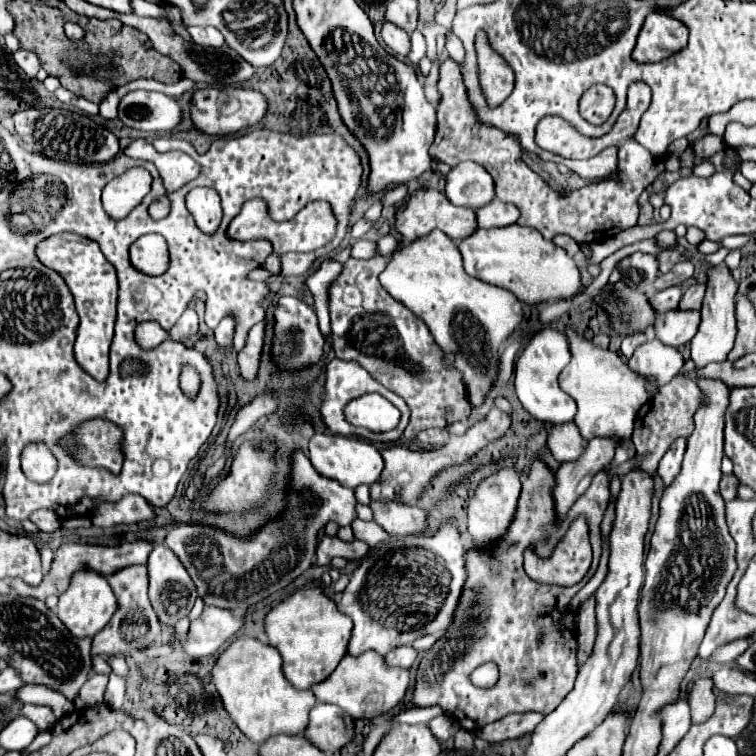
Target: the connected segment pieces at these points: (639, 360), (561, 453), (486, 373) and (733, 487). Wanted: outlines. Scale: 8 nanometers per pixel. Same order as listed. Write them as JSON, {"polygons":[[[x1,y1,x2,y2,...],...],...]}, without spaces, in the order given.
{"polygons":[[[652,339,634,351,634,355,628,359,628,365,634,373,642,375,650,383,650,393,656,395,660,385,670,383,670,379,680,373,684,357,678,349]],[[574,421,552,425,548,431,548,449,560,463,574,461,586,449,586,439,578,435,578,427]],[[432,231,416,241,398,241,390,263,380,273,380,283,426,323,446,353,454,353,454,367,462,371,468,399,472,405,480,405,496,377,498,347,522,321,522,307,516,295,470,277,462,267,456,243,442,231]],[[732,473,730,475,722,475,722,481,720,481,720,493,724,497,724,501,732,501,736,495,738,495,738,477,734,477]]]}

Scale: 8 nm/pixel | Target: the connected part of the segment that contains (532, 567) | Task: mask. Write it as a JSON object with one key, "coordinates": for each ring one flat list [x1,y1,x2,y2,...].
{"coordinates":[[578,515,566,535,556,543,556,547,552,549,552,553,548,557,540,557,534,547,530,547,530,551,526,551,524,555,524,567,526,573,530,575,530,579,538,581,538,583,554,583,554,585,562,585,562,587,572,587,574,583,578,583,580,579,588,572,592,562,592,548,590,537,588,537,588,517]]}

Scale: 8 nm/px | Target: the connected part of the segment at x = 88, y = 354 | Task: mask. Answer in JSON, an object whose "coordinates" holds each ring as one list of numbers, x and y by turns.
{"coordinates":[[58,233,58,235,44,239,36,247,36,255,46,267,50,267,52,271,58,271,62,275,70,293,74,295,76,309,80,315,80,327,78,327,78,337,76,337,76,347,74,347,78,365,90,377,94,377,98,381,106,381,108,349,110,349,110,341,114,335,116,297,118,297,118,293,116,293,118,283,116,283,114,267,106,261,106,257,102,255,96,241,74,235,74,233]]}

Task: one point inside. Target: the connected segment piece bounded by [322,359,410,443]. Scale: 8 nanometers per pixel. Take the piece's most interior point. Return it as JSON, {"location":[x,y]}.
{"location":[346,380]}

